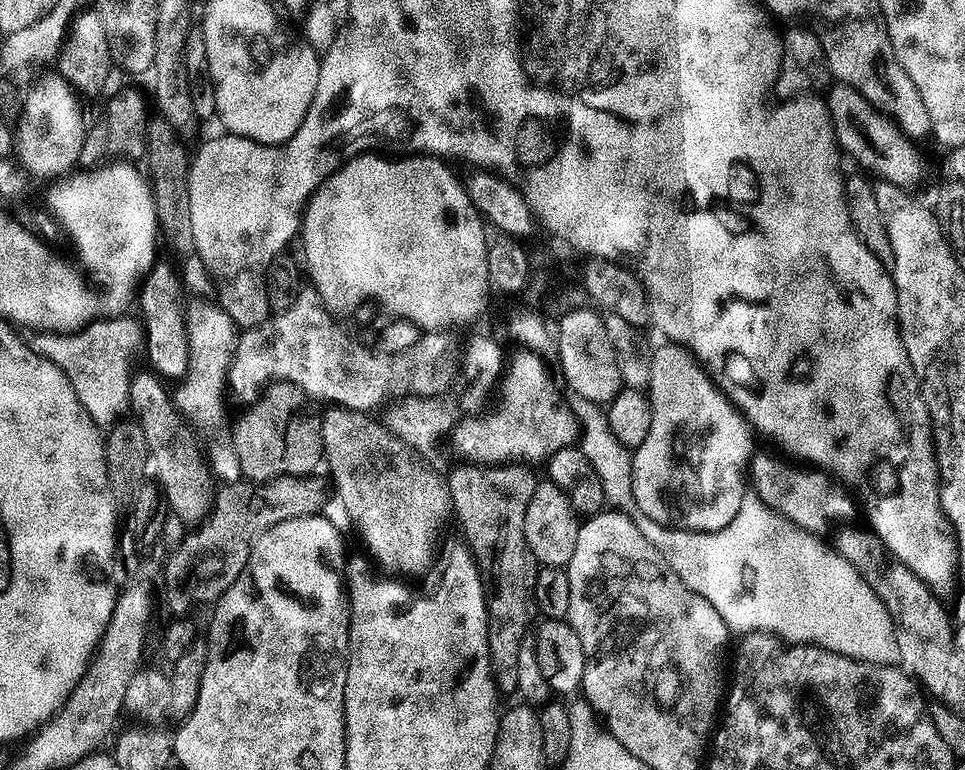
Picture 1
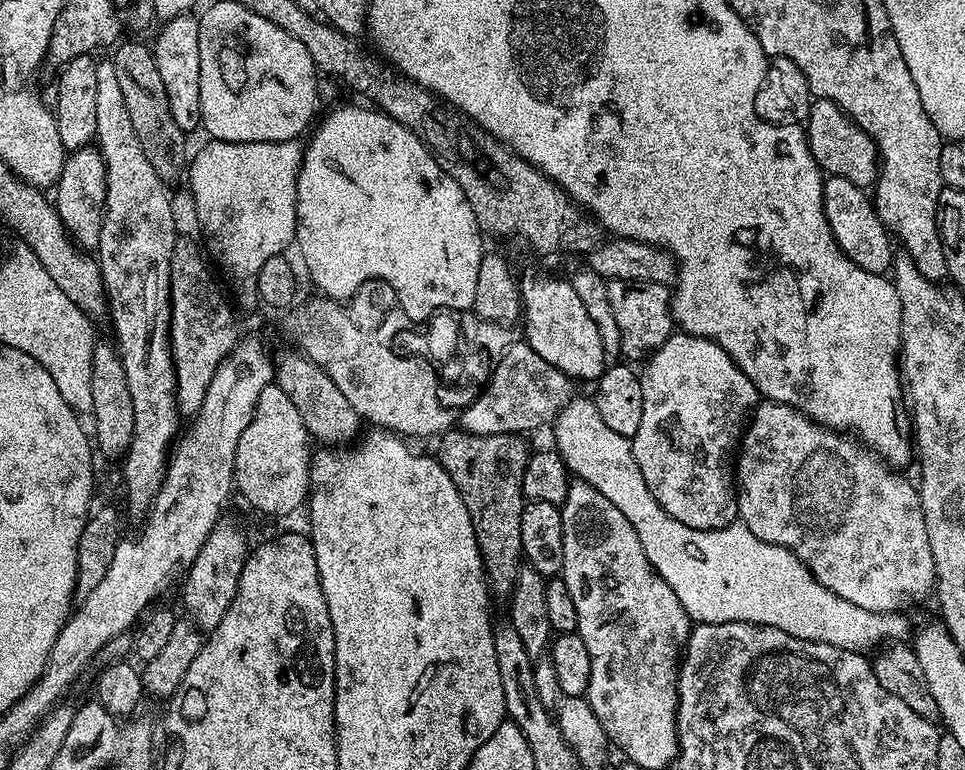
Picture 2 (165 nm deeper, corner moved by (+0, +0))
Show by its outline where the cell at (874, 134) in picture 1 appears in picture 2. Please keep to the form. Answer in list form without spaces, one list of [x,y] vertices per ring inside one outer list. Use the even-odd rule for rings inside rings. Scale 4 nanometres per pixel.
[[[813,99],[808,106],[806,131],[810,154],[814,154],[821,172],[828,176],[846,178],[854,182],[854,186],[865,190],[875,185],[878,175],[876,144],[834,102]]]

